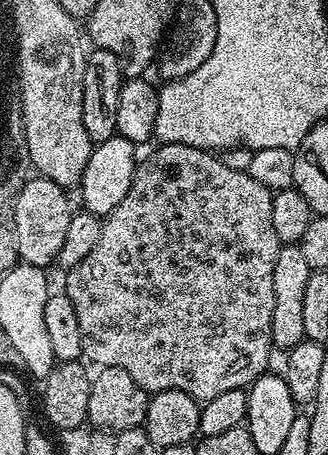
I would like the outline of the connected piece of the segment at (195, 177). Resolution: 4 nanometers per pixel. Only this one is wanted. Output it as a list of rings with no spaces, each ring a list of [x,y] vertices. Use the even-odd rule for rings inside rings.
[[[159,143],[156,148],[152,155],[144,159],[142,156],[138,160],[129,193],[125,193],[121,205],[117,205],[117,209],[113,209],[102,220],[97,245],[93,245],[81,265],[66,272],[65,294],[69,301],[73,301],[73,309],[77,309],[84,356],[88,360],[91,358],[96,368],[125,369],[125,373],[129,373],[129,377],[133,377],[133,381],[137,381],[137,385],[141,385],[148,393],[177,389],[181,393],[189,393],[189,397],[206,401],[221,393],[229,393],[229,389],[247,389],[268,370],[267,362],[273,352],[273,265],[277,265],[277,253],[281,246],[273,229],[273,193],[259,181],[253,181],[253,177],[246,171],[229,169],[218,154],[176,143]]]

